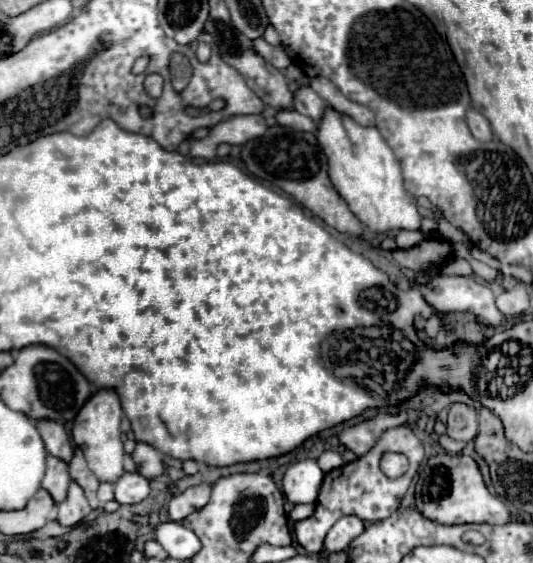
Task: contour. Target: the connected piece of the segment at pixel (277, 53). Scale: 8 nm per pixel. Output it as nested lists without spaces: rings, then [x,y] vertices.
[[[263,38],[255,40],[255,42],[253,42],[253,48],[255,48],[271,66],[275,66],[275,68],[287,68],[287,66],[291,64],[287,52],[285,52],[281,46],[271,46],[271,44],[267,44]]]

